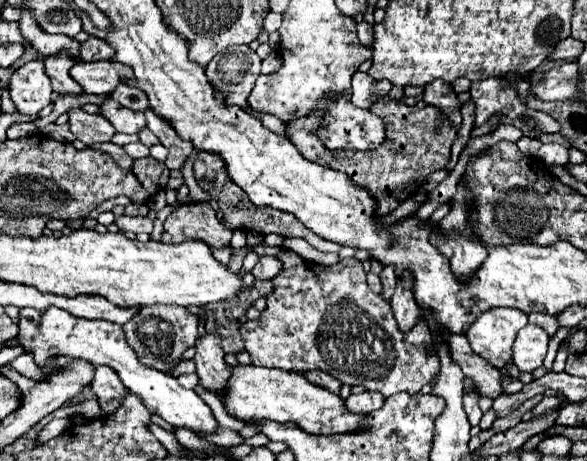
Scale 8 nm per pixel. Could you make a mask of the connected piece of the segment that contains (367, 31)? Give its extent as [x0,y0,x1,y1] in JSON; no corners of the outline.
[358,20,374,46]

